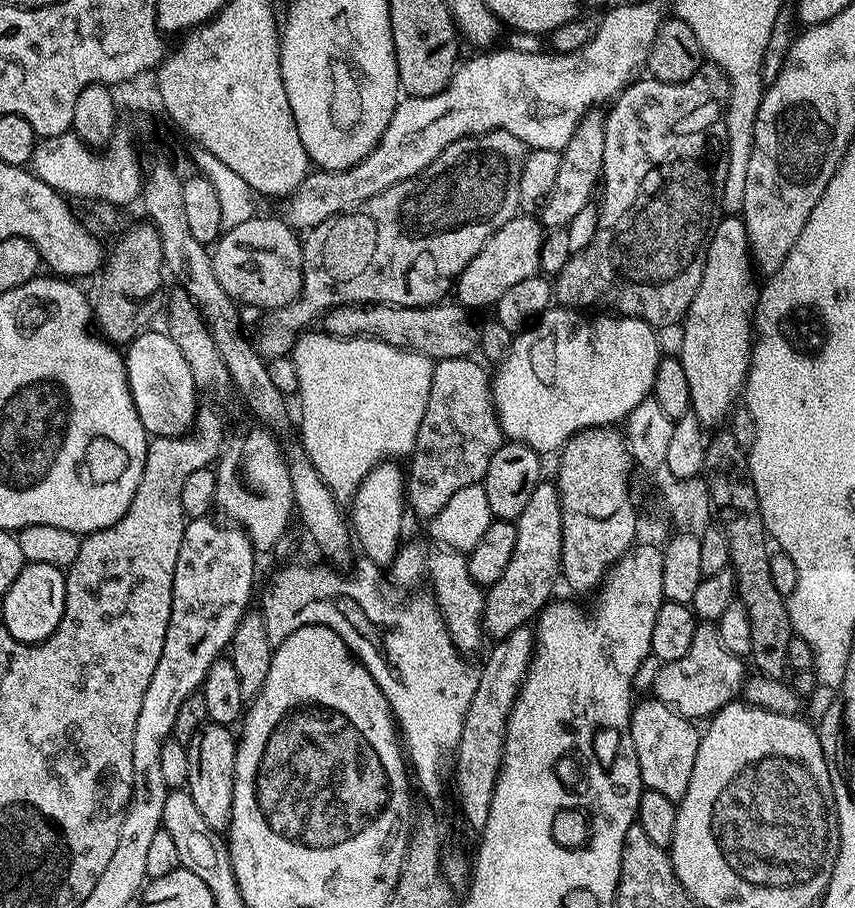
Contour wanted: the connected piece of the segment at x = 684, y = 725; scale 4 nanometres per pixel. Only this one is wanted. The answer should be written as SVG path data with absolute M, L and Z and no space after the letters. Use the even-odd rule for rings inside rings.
M654 698L647 699L633 707L630 722L634 754L638 754L638 770L647 791L679 802L686 794L686 786L690 786L690 773L694 770L694 758L698 758L702 732L693 721L674 714L670 706L662 706L662 702Z

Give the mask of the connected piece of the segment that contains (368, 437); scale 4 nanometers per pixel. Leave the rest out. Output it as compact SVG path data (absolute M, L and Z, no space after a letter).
M323 330L305 331L296 340L296 345L290 353L294 362L294 370L298 370L298 386L296 392L300 396L300 440L299 443L304 449L304 453L308 456L310 462L313 463L315 470L321 475L322 482L333 492L336 499L340 502L351 501L356 495L358 486L366 478L366 474L370 474L370 470L375 464L387 461L389 458L400 458L396 456L411 457L416 439L418 438L418 426L422 426L422 414L426 410L426 402L430 398L430 378L432 377L433 361L427 356L411 352L408 348L399 348L398 346L390 346L386 342L378 342L371 340L367 336L340 337L332 336Z

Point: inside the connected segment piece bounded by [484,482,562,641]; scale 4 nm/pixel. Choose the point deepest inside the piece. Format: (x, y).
(526, 586)

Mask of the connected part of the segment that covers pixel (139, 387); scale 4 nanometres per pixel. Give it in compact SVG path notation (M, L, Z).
M152 331L141 332L131 344L127 345L123 353L124 379L128 384L128 392L132 396L132 411L135 419L137 421L140 419L139 427L147 432L149 437L182 436L196 423L198 389L194 382L194 374L190 374L190 366L182 350L178 350L176 343L168 337L167 331Z

